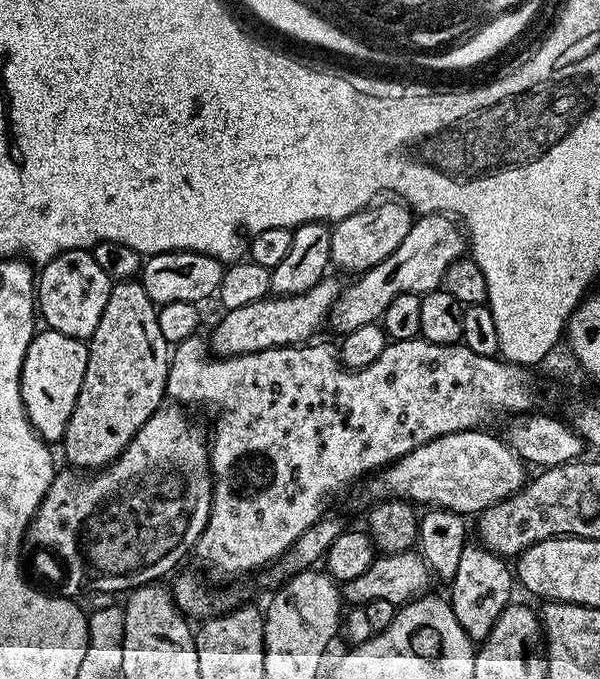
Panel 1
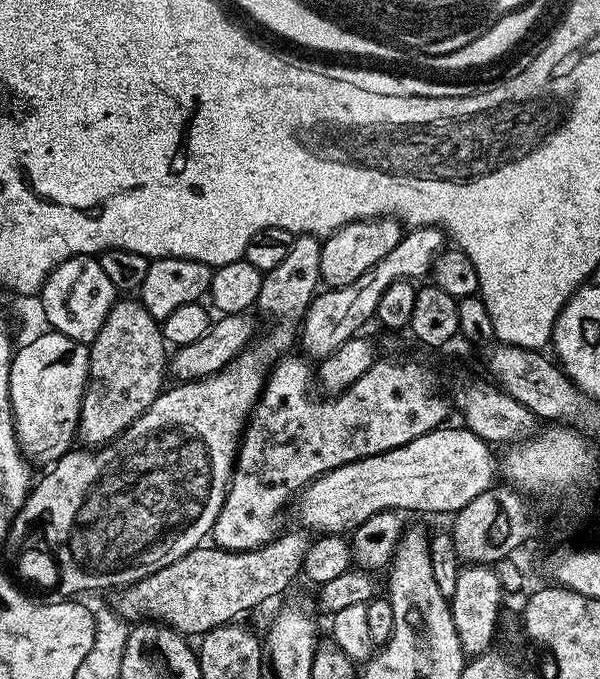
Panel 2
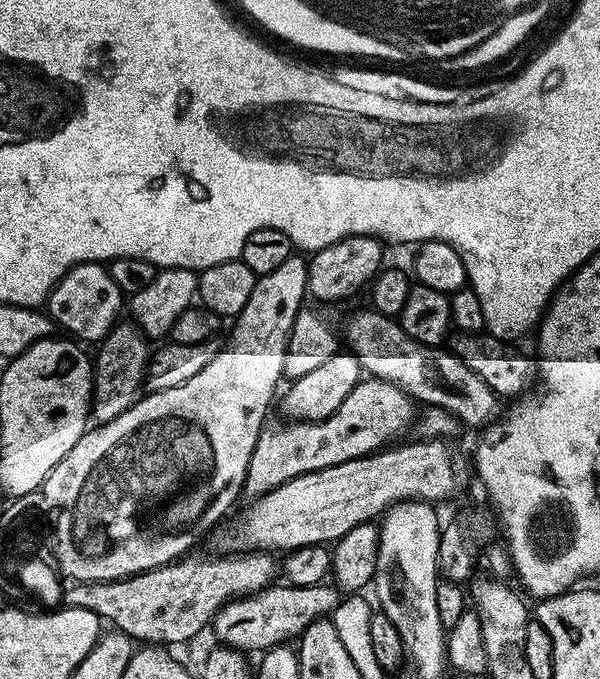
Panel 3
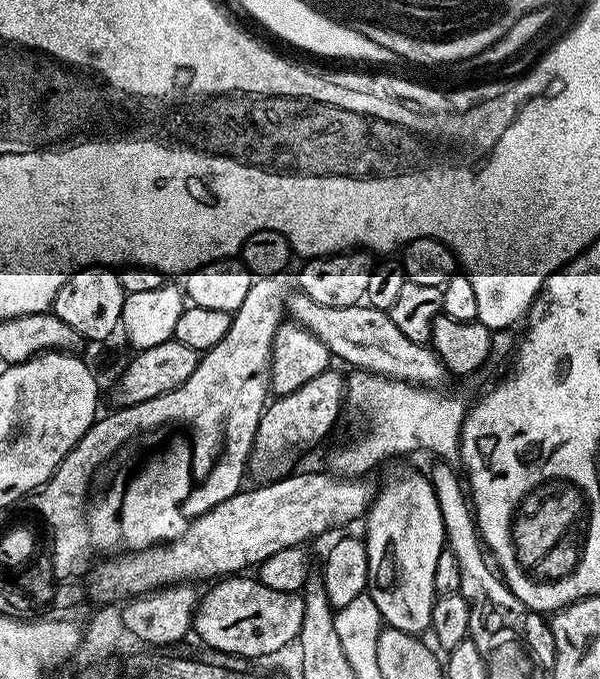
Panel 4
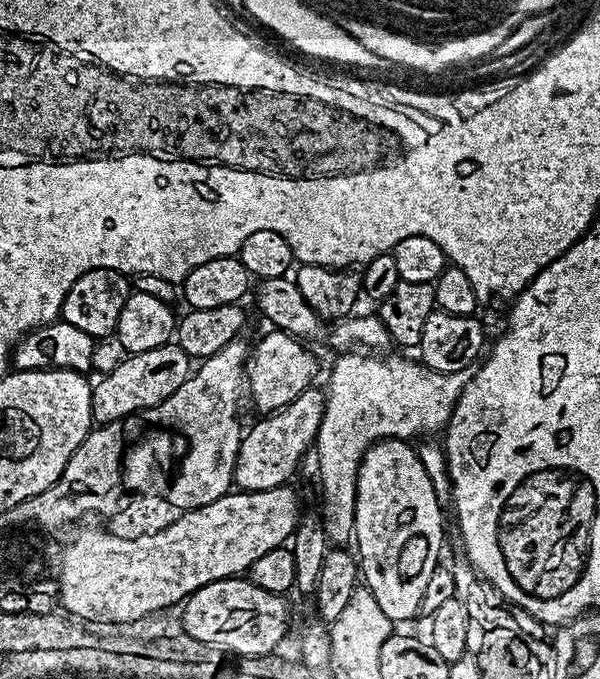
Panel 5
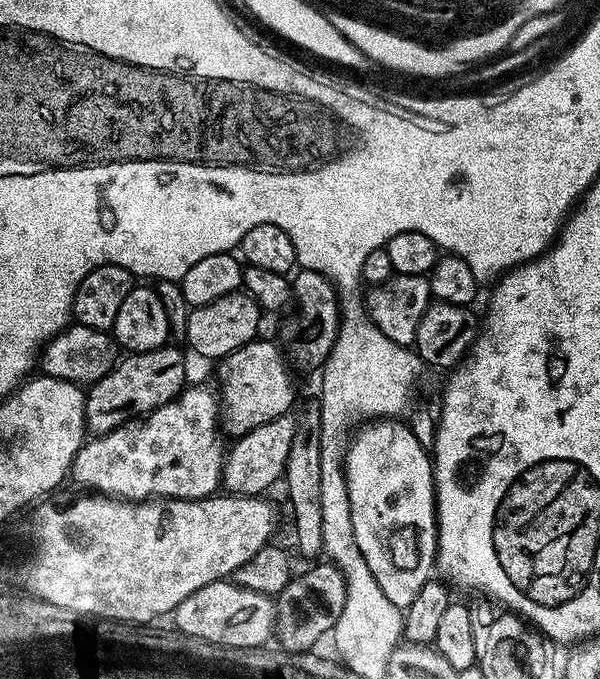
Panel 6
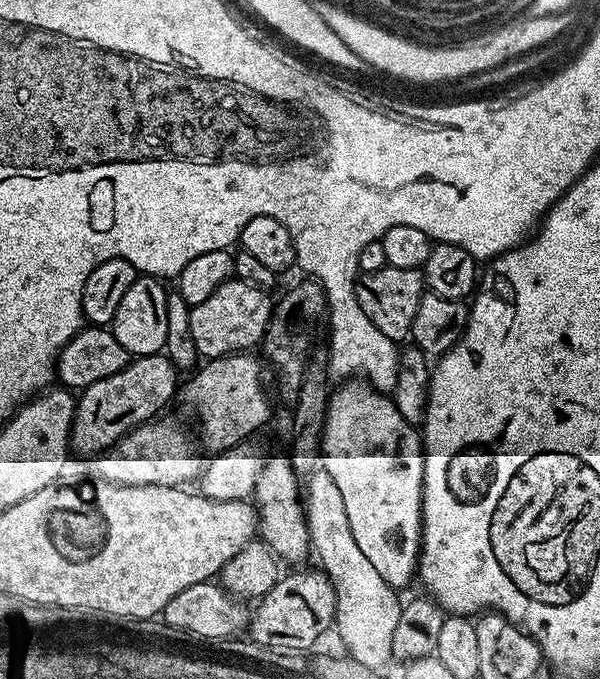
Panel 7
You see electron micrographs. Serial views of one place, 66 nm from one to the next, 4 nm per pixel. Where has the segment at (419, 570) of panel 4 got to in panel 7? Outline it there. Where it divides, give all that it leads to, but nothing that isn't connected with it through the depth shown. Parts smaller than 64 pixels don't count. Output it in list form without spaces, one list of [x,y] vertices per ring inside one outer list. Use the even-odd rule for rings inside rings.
[[[352,378],[339,385],[340,389],[333,391],[328,397],[328,409],[325,412],[324,430],[320,436],[320,453],[322,457],[323,471],[338,486],[338,491],[342,494],[342,502],[346,505],[346,518],[350,522],[350,531],[354,533],[354,542],[362,549],[362,554],[386,578],[386,582],[397,590],[403,590],[418,572],[418,561],[420,558],[420,527],[422,526],[422,490],[424,489],[424,450],[422,447],[422,436],[413,425],[398,414],[396,404],[392,401],[391,395],[385,394],[381,389],[372,387],[371,384],[359,379]]]

